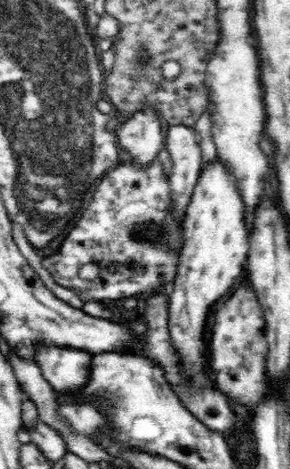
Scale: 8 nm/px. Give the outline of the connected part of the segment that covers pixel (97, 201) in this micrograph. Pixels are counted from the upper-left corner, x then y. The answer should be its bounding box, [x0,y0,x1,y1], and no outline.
[41,159,183,303]

